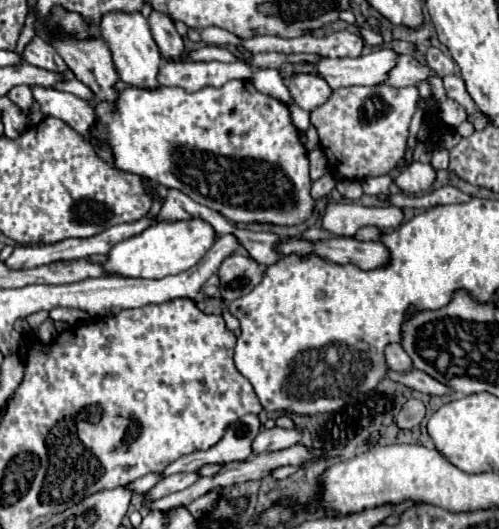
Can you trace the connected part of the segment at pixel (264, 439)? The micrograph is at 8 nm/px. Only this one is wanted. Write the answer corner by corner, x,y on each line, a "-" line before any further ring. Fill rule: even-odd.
262,429
256,439
252,441
252,453
272,453
280,449
288,449
300,441
300,431
298,429

